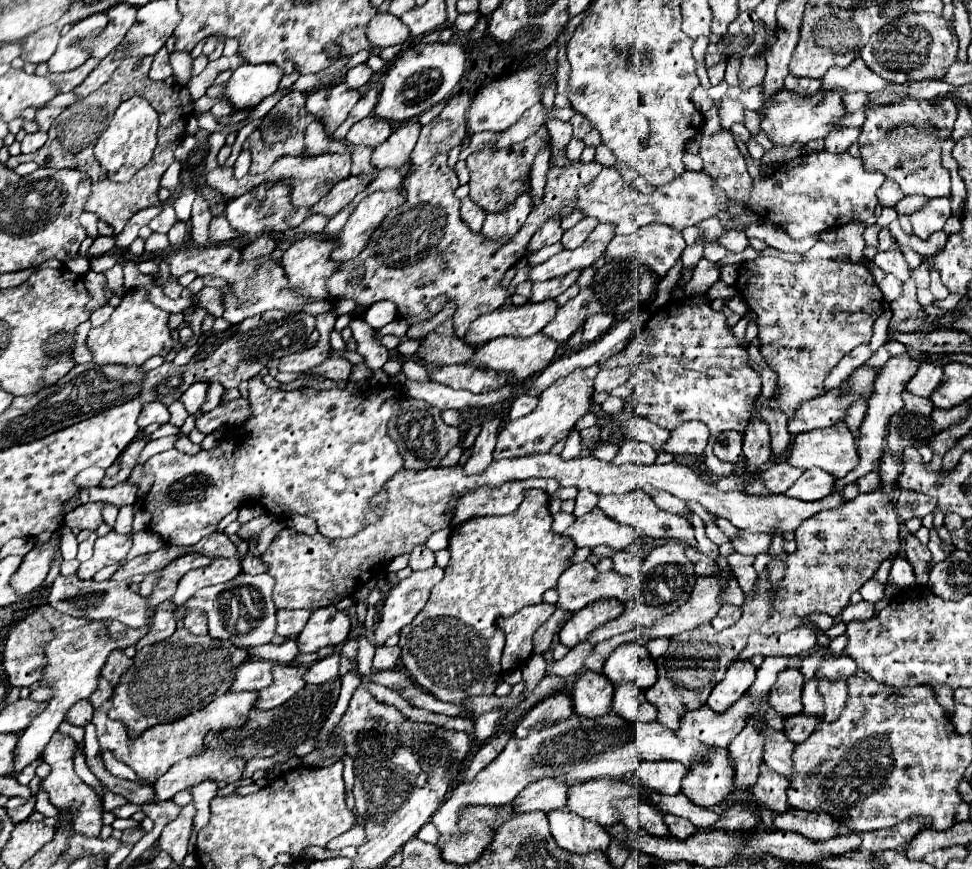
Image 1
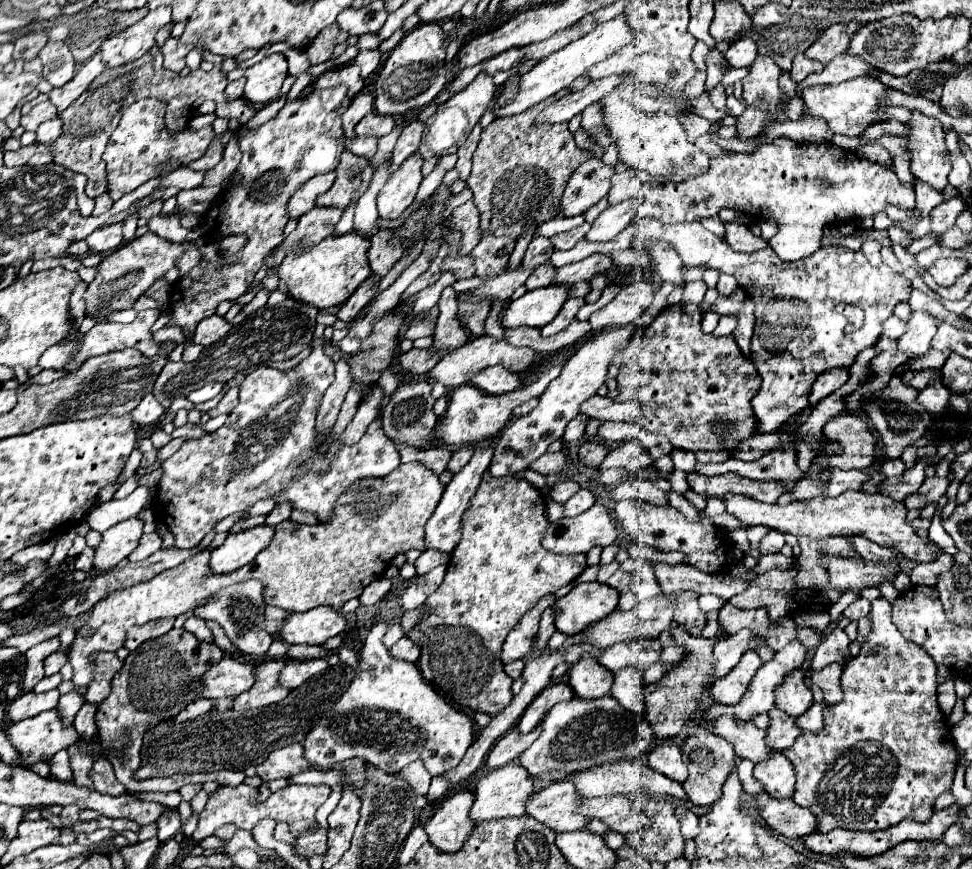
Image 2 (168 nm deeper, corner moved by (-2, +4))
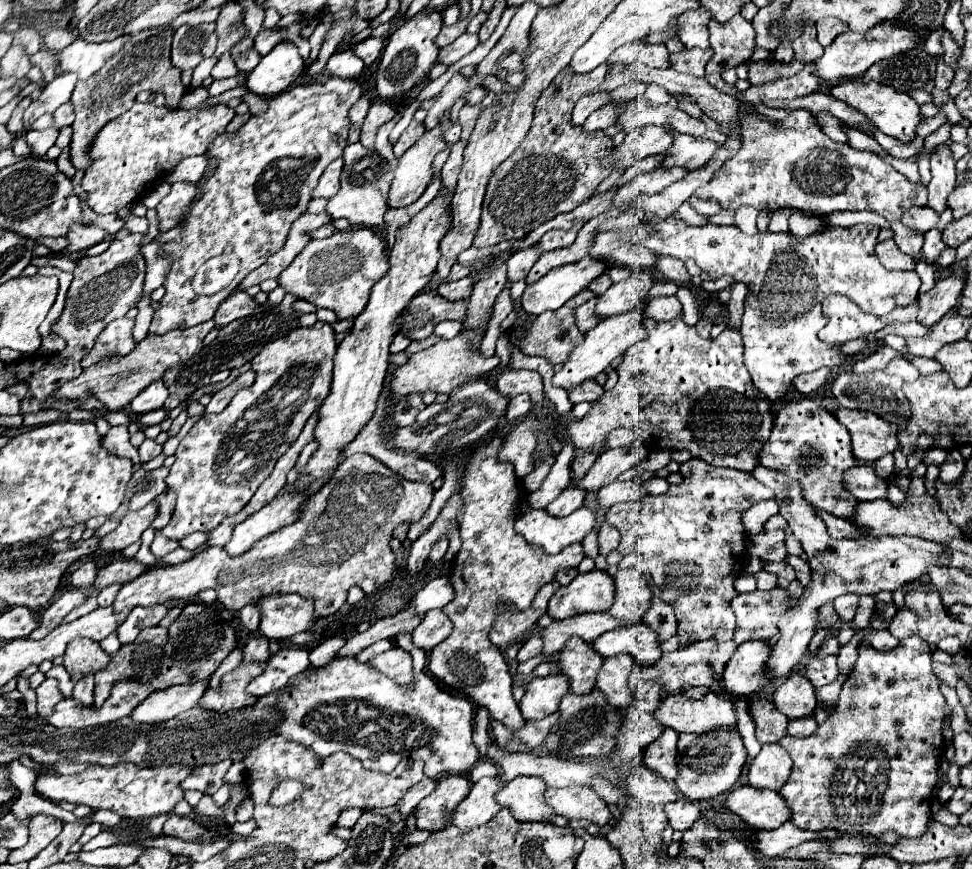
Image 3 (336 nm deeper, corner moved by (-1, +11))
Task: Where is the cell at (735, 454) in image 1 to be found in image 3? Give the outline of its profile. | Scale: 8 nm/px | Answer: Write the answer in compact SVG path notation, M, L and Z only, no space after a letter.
M801 397L795 401L785 403L779 413L775 415L773 429L769 439L763 443L759 451L759 463L763 467L783 471L791 479L799 479L807 501L817 509L823 509L835 517L849 517L857 499L843 489L843 471L857 465L851 453L851 439L849 433L835 417L823 409L817 401L809 397Z

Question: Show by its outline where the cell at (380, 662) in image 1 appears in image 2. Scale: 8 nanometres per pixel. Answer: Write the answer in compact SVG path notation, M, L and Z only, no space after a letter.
M400 638L400 640L390 648L390 654L396 656L396 658L402 658L402 660L406 660L406 662L416 664L416 660L420 658L420 646L414 644L410 638Z

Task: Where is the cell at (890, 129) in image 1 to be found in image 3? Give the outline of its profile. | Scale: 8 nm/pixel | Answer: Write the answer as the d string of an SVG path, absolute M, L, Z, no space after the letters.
M943 143L937 145L929 157L931 161L931 183L929 183L929 207L935 211L943 211L947 207L947 195L955 187L955 159L951 149Z

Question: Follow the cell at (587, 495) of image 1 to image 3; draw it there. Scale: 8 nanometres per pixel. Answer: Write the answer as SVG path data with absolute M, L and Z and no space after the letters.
M569 487L553 503L547 505L547 513L555 515L555 517L565 517L565 515L573 513L575 509L579 509L583 505L583 499L585 499L585 491L583 489Z

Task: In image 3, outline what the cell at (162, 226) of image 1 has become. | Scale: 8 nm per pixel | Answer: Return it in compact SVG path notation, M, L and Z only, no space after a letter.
M129 215L129 219L127 219L125 227L127 227L131 233L135 233L135 231L139 231L139 233L147 233L149 223L147 223L147 219L145 219L145 217L135 217L135 215Z

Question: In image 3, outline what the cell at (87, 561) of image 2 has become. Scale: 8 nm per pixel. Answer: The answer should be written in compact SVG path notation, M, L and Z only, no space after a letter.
M85 559L73 573L71 573L71 583L73 587L83 587L87 593L91 593L91 583L97 575L97 567L91 559Z

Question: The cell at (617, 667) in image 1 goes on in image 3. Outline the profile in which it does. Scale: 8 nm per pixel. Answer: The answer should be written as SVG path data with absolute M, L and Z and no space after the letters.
M645 623L625 625L615 631L603 633L593 641L593 649L601 657L615 657L619 653L627 653L641 667L651 667L663 655L659 649L659 639Z

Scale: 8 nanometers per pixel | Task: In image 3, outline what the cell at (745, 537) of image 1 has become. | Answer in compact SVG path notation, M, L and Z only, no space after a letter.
M779 529L749 537L745 541L745 547L751 557L759 557L763 561L767 561L769 557L771 561L783 561L787 557L785 555L785 533Z

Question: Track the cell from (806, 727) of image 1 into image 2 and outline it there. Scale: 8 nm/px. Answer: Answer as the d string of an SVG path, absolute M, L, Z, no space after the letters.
M772 708L768 712L770 726L766 730L766 744L774 752L782 752L790 748L790 744L802 734L800 728L796 728L796 720L782 712L780 708Z

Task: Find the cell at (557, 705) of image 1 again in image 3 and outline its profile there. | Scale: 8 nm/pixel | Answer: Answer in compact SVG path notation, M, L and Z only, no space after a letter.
M563 673L549 677L535 677L527 685L525 695L519 703L523 719L531 721L555 713L559 709L561 697L567 691L569 691L569 679Z

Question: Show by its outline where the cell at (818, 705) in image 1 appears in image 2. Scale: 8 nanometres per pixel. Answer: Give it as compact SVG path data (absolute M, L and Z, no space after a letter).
M814 702L808 712L796 718L796 726L802 728L802 732L820 732L822 730L822 710L824 710L824 704Z

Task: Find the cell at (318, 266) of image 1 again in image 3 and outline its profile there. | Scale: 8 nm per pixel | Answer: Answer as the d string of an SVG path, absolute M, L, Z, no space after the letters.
M369 227L335 231L327 239L313 239L295 261L279 275L279 285L297 299L333 309L339 319L357 317L367 305L371 287L387 271L385 243Z

